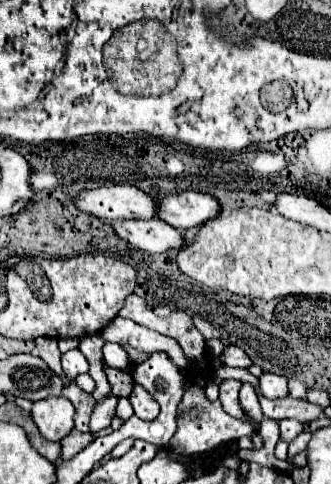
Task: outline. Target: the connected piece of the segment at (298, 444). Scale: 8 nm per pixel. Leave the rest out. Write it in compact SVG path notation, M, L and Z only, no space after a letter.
M303 431L288 445L289 459L293 459L299 452L302 452L307 448L307 445L311 439L311 433Z

